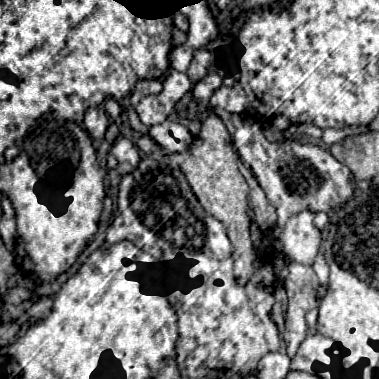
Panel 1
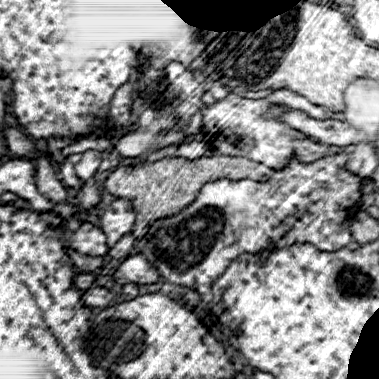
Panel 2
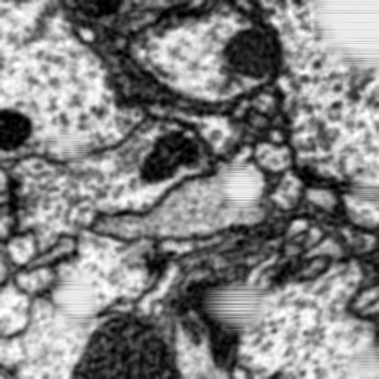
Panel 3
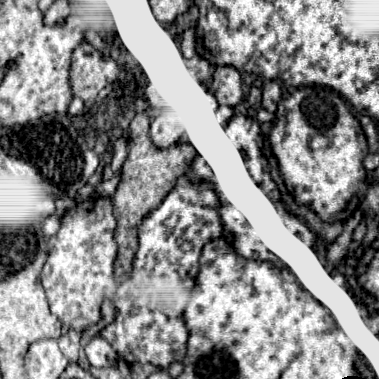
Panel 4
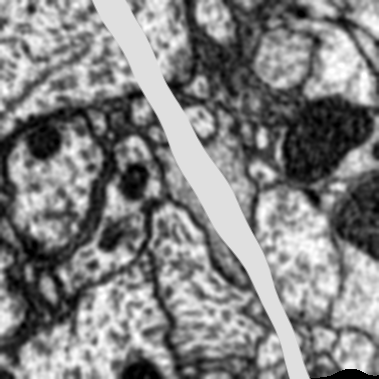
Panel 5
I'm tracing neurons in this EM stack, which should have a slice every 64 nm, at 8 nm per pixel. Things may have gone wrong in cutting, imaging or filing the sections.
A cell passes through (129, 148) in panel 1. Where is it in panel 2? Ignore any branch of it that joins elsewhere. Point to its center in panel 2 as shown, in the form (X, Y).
(135, 269)

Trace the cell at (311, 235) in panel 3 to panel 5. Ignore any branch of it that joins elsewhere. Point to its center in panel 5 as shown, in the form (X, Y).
(280, 62)

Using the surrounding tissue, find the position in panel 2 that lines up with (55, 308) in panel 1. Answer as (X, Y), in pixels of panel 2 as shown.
(266, 368)

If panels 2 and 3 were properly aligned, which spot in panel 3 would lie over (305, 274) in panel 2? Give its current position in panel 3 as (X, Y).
(52, 135)

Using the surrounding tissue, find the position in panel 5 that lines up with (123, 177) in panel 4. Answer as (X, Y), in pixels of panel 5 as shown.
(250, 171)

